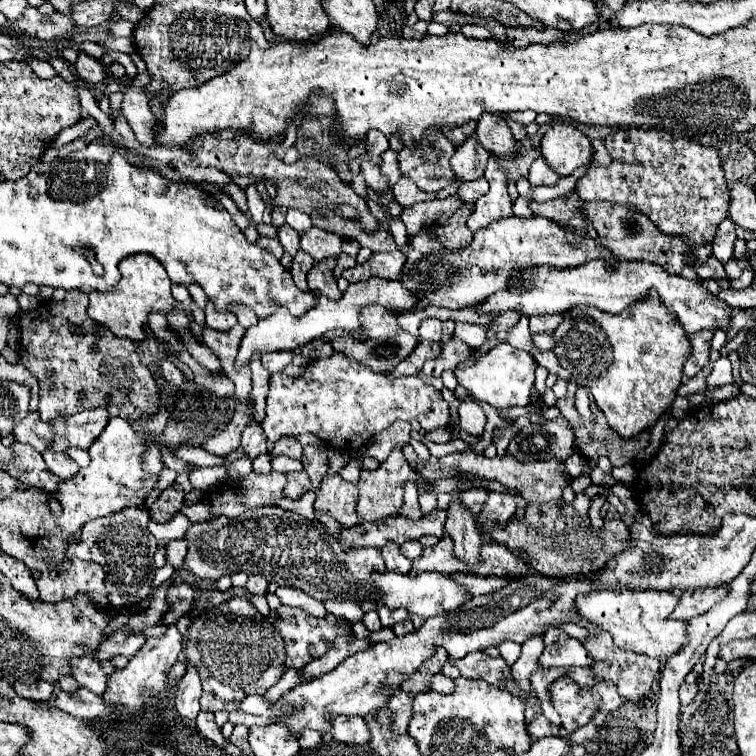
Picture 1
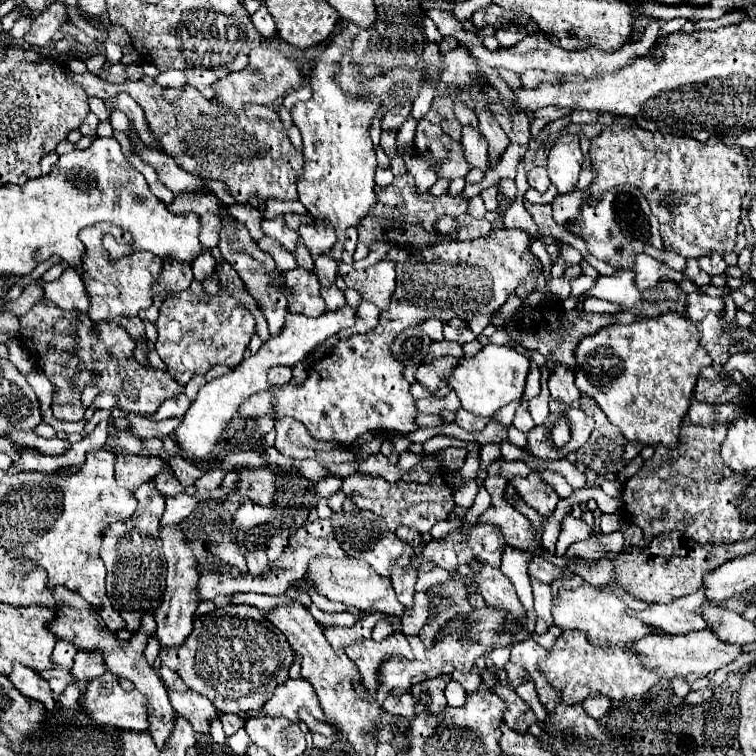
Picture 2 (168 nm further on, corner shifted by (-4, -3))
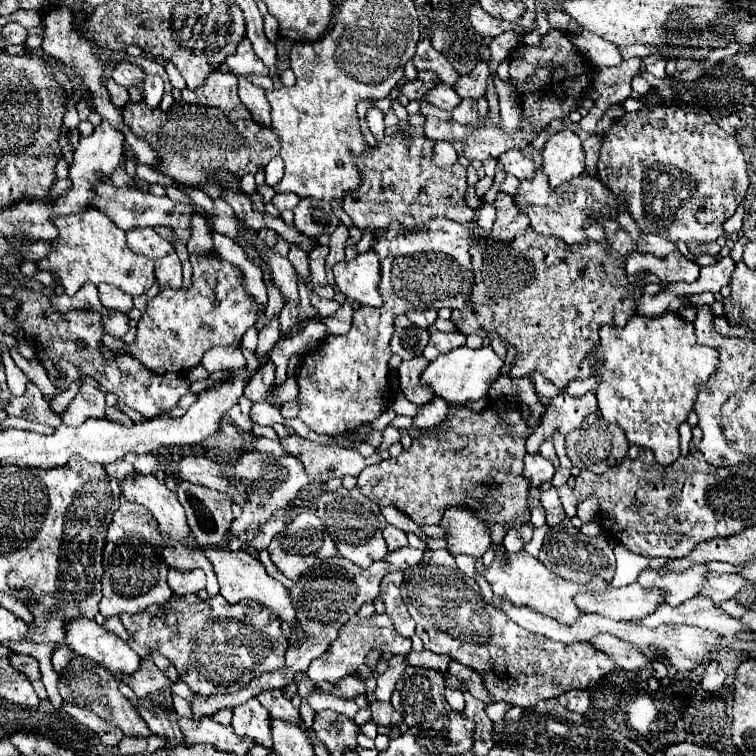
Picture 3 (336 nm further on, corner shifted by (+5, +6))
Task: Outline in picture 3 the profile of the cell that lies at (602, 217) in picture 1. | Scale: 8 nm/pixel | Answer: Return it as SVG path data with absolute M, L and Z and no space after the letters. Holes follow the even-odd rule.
M536 170L534 178L522 180L516 194L514 194L514 204L520 208L522 214L530 218L530 226L542 234L542 236L556 236L564 240L566 244L582 244L586 242L584 234L584 222L588 220L590 214L606 220L606 214L612 210L626 208L624 196L612 194L612 190L602 184L594 176L578 176L576 180L570 180L568 184L562 184L558 190L550 188L548 178L542 170Z

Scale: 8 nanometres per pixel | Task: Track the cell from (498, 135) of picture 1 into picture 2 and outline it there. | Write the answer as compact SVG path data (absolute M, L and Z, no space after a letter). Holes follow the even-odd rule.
M455 101L455 115L457 115L457 119L461 121L461 125L469 125L469 127L473 127L475 131L479 131L479 121L477 121L475 111L469 109L463 101Z

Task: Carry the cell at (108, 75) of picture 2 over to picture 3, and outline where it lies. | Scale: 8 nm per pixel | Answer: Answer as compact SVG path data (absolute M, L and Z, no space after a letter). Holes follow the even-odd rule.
M122 62L112 70L114 82L118 82L120 86L124 86L128 90L138 88L142 92L142 96L144 96L144 76L146 76L144 70L132 62Z

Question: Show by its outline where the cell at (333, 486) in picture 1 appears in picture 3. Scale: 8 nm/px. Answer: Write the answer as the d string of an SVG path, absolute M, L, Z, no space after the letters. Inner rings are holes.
M498 396L482 412L472 412L466 404L452 404L448 410L446 420L434 432L422 432L412 438L410 450L402 452L396 458L382 460L380 464L364 468L358 476L358 488L378 506L394 506L408 514L418 526L426 524L440 524L442 514L450 506L462 506L474 512L482 522L488 522L492 544L502 544L506 530L514 526L522 526L530 522L528 512L528 490L530 484L524 478L524 454L526 454L526 440L534 432L530 430L528 422L522 416L522 400L518 396ZM478 488L486 488L486 492L472 496Z

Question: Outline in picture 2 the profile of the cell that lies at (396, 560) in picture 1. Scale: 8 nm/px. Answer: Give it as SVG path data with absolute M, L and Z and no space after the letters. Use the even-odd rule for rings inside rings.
M397 563L391 565L391 583L399 597L399 601L409 609L413 605L413 593L417 583L417 571L411 567L399 567Z

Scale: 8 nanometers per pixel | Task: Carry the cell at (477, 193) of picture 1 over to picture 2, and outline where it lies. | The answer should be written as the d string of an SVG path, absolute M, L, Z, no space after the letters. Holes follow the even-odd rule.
M487 187L481 191L481 199L487 207L487 211L495 211L499 207L499 201L497 201L497 187Z

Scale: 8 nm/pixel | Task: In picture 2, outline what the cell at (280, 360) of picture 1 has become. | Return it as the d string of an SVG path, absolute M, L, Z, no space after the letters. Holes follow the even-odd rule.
M273 367L273 369L269 369L269 383L285 383L291 377L293 377L291 367Z

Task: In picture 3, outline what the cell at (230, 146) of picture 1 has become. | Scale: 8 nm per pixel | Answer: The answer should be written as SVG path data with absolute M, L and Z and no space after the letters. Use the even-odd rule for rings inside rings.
M214 70L202 88L182 90L182 96L168 110L150 108L146 102L126 104L124 124L158 154L154 164L164 176L180 184L204 184L212 172L224 168L236 176L256 174L258 162L268 162L278 154L280 144L272 128L262 126L250 118L248 108L240 102L236 92L236 76Z

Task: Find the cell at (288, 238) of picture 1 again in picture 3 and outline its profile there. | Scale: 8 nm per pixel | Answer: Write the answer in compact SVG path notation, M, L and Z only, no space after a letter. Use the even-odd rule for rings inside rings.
M290 246L288 260L290 260L290 262L292 262L292 266L296 268L298 276L300 276L304 282L308 282L308 280L310 280L310 270L308 270L308 254L306 254L302 248Z

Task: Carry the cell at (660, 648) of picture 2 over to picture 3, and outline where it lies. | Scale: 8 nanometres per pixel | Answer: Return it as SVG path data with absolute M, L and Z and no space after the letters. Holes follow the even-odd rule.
M598 634L588 644L608 654L616 662L616 666L622 670L642 670L652 664L648 658L640 656L638 648L632 648L630 644L624 644L622 640L616 640L614 636L608 636L608 634Z

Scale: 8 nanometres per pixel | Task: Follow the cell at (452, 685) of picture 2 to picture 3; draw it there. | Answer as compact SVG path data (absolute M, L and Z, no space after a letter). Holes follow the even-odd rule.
M446 690L446 700L448 700L448 704L454 708L454 710L458 710L458 712L462 712L464 710L464 694L460 692L460 690Z

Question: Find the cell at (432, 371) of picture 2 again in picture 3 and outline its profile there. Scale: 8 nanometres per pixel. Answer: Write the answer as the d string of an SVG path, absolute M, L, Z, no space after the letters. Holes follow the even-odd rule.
M416 356L412 360L404 360L398 366L398 380L400 380L400 392L414 402L416 406L424 406L428 402L432 402L432 390L424 388L420 384L420 372L428 366L428 360L424 356Z

